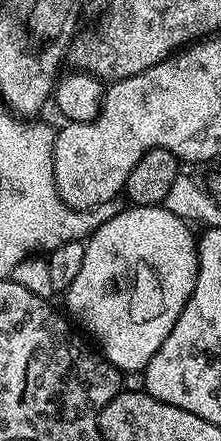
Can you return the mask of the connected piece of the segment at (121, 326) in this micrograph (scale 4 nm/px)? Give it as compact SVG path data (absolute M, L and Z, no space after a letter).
M127 206L105 221L86 241L85 263L65 293L66 311L79 319L78 327L84 333L95 335L96 342L103 347L99 347L101 355L120 373L142 373L153 354L161 350L161 342L169 338L169 330L173 330L177 318L181 318L181 310L185 310L185 302L189 302L189 294L193 294L199 249L196 233L191 233L191 228L188 221L165 207Z

